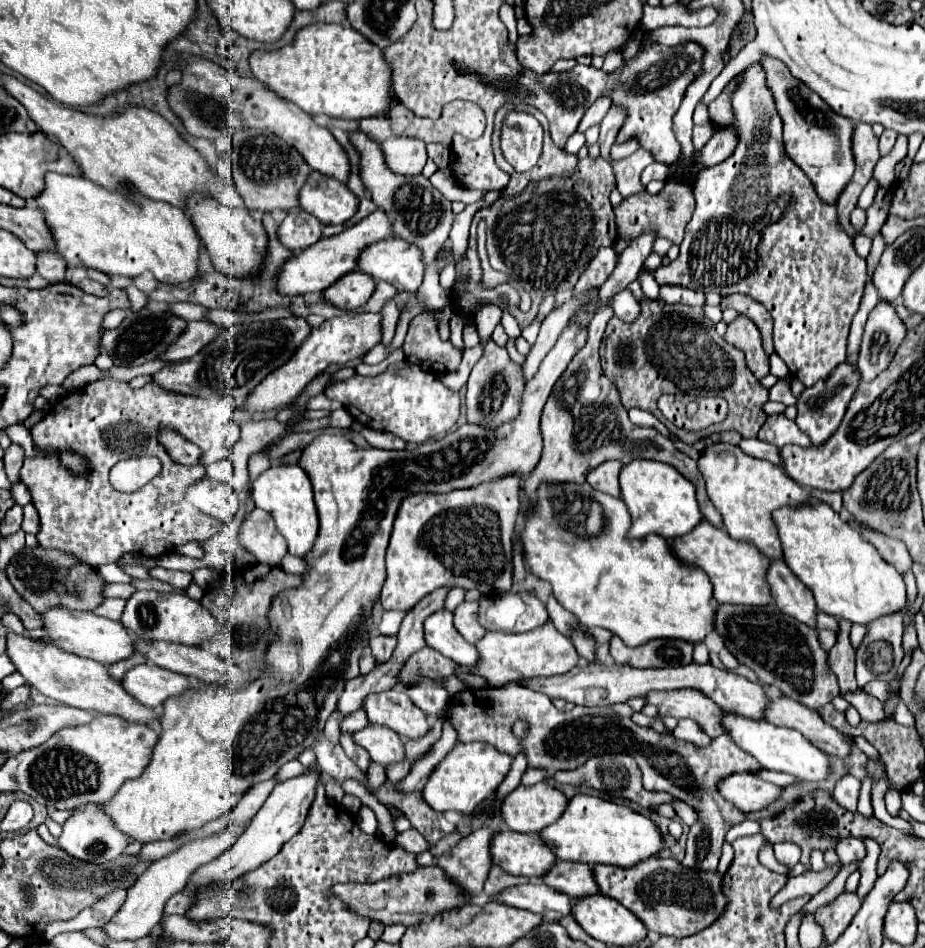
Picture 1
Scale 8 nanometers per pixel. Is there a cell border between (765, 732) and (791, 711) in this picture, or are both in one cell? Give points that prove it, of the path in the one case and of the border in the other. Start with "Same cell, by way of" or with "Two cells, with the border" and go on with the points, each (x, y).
Two cells, with the border (764, 718), (770, 724), (797, 730), (806, 740), (815, 744), (822, 752), (828, 755)

